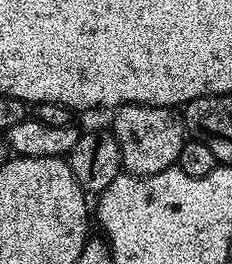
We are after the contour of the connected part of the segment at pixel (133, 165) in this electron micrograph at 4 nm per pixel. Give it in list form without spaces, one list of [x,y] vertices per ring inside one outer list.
[[[129,103],[114,112],[110,130],[121,145],[123,171],[133,175],[152,175],[176,166],[185,142],[182,118],[172,108],[150,107],[144,103]]]

